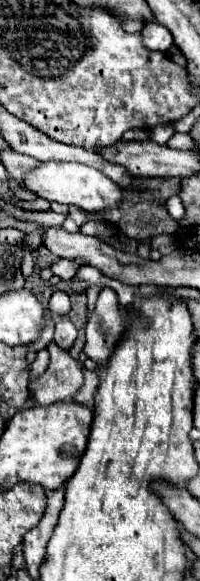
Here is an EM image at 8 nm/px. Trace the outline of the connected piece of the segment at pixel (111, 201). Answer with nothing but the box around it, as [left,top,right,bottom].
[24,161,122,213]

